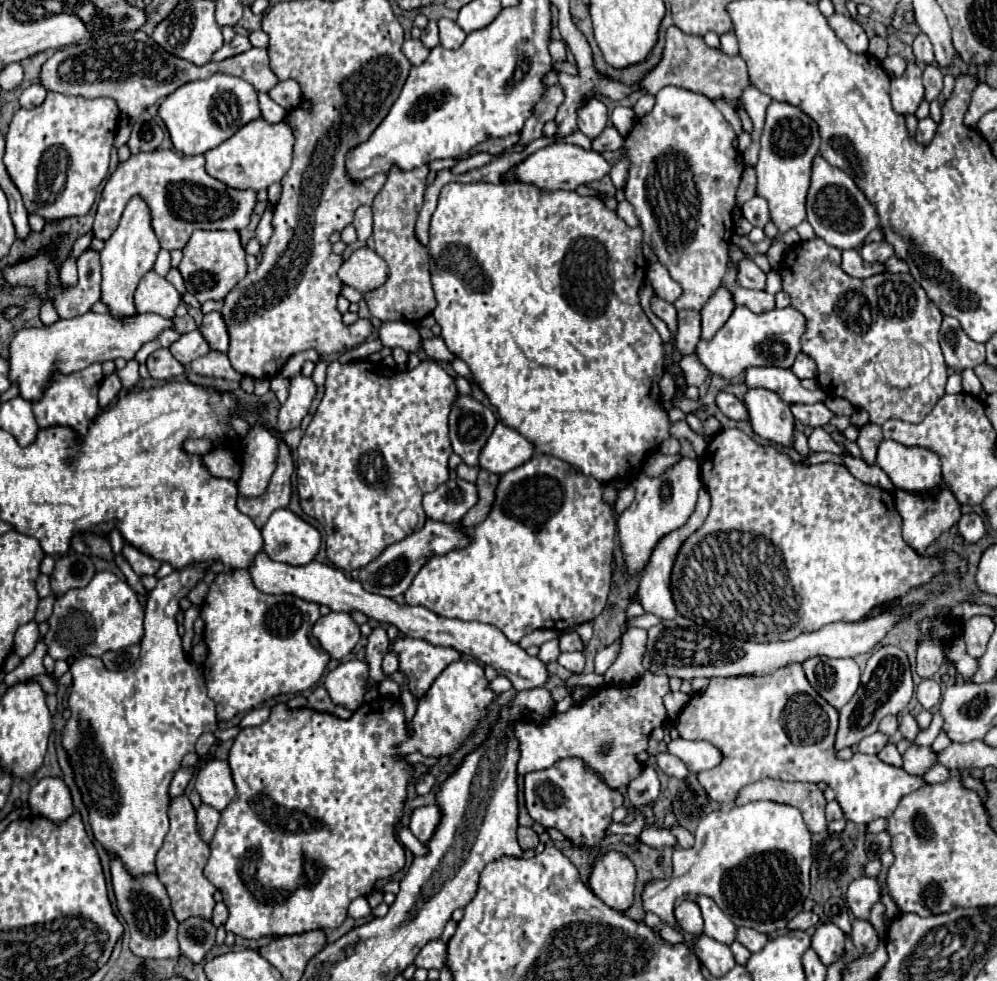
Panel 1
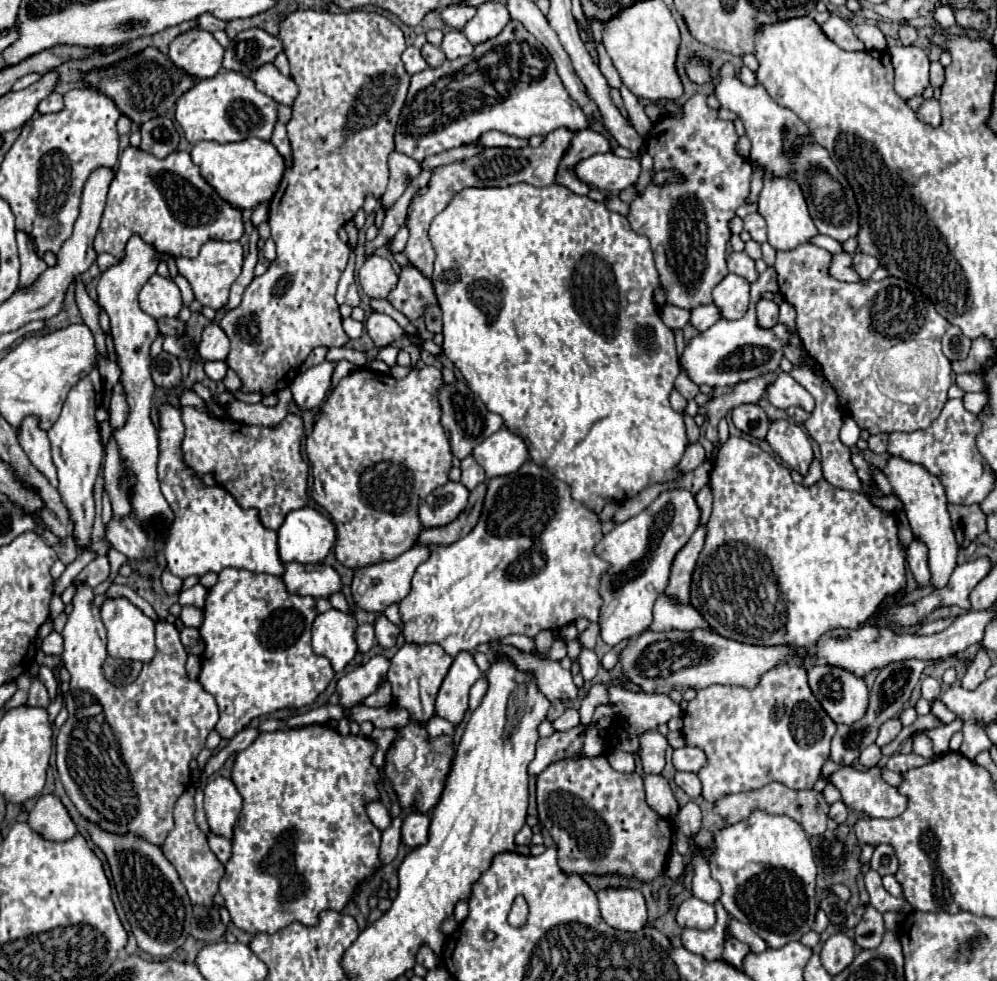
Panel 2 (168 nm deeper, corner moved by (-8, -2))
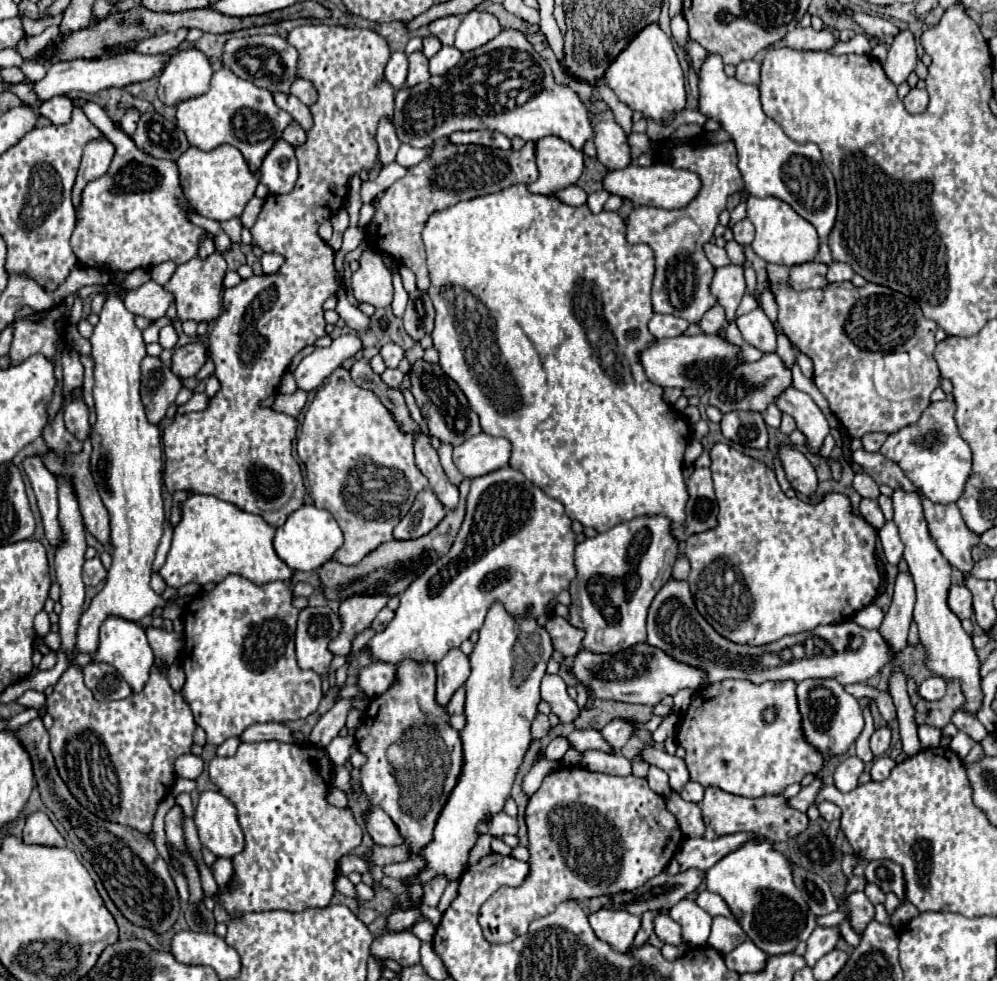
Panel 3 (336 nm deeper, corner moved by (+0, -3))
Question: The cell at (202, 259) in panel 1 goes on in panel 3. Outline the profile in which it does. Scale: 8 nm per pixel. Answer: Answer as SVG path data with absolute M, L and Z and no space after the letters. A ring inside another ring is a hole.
M214 251L210 257L194 257L184 265L178 265L170 281L164 285L168 291L174 293L176 297L176 309L178 309L178 319L194 319L194 321L212 321L220 315L220 297L222 297L222 279L226 275L226 261L224 255Z

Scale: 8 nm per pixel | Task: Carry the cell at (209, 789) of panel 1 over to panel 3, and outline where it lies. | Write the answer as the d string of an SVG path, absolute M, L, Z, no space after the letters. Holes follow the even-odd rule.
M202 791L194 823L202 845L216 857L232 859L244 849L244 833L236 819L236 807L220 791Z

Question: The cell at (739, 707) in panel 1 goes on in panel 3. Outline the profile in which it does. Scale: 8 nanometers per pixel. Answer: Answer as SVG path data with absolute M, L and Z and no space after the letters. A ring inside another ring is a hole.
M724 679L720 683L710 683L694 693L694 699L688 711L680 719L678 743L686 749L686 765L690 779L698 781L702 787L718 787L726 793L742 797L762 797L778 795L788 785L802 781L804 775L816 775L824 757L816 747L804 739L804 729L800 727L800 711L796 699L796 683L786 681L768 681L768 683L748 683L748 679Z

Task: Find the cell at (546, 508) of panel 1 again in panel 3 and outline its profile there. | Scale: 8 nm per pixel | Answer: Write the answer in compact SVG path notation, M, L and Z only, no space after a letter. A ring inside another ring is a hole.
M504 467L500 471L492 471L488 475L482 475L480 479L472 479L472 485L470 485L470 493L468 493L468 499L466 499L466 519L458 531L458 537L452 545L452 549L440 557L436 563L432 563L420 577L416 577L404 593L400 593L400 607L396 609L394 613L394 619L390 621L390 625L382 631L382 633L376 633L372 637L372 641L368 643L368 651L378 659L378 661L386 661L386 663L400 663L402 659L410 657L414 661L432 661L432 663L438 663L450 649L454 647L460 647L462 641L470 639L470 635L474 631L480 631L480 627L484 625L484 619L486 619L486 613L488 609L492 607L492 603L502 603L504 609L508 611L508 615L512 615L514 619L524 619L524 617L542 617L544 613L552 615L554 613L554 607L558 605L556 597L560 591L568 589L572 579L576 577L576 567L574 567L574 547L576 547L576 533L572 531L572 519L566 515L564 511L564 505L552 497L548 497L540 487L536 487L532 481L528 481L524 475L520 475L520 471L512 469L512 467Z

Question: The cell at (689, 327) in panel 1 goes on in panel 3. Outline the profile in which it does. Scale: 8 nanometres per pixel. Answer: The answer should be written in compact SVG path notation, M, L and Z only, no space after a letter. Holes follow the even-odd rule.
M718 303L712 307L712 309L708 309L706 313L704 313L704 317L700 319L700 329L704 331L704 333L716 333L716 331L720 331L724 325L726 325L726 317L724 317L724 307L720 307Z

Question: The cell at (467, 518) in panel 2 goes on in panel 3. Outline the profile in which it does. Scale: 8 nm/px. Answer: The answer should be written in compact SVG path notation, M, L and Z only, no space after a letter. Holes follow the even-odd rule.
M466 479L458 489L460 489L460 507L456 507L456 511L448 511L446 517L428 533L422 535L420 539L392 539L384 545L380 545L376 551L372 551L370 555L366 555L360 563L356 565L342 565L334 559L330 559L328 563L322 565L320 571L320 581L326 593L326 599L346 599L350 595L358 595L358 593L368 593L368 595L376 595L378 593L386 593L386 595L398 595L402 593L418 575L424 573L424 569L428 565L432 565L436 559L444 557L454 539L456 533L464 521L464 511L466 511L466 495L468 495L468 487L470 481Z

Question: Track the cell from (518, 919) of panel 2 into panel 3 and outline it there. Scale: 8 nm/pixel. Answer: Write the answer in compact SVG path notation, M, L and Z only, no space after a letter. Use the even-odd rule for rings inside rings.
M562 767L546 775L540 789L530 797L526 807L526 825L530 837L530 873L520 887L498 889L480 907L480 925L490 943L510 943L516 935L524 935L532 919L552 913L562 901L584 901L598 895L612 895L618 891L634 891L648 879L662 873L668 861L678 851L684 835L676 819L668 813L666 803L656 795L646 779L628 775L606 775L586 767Z

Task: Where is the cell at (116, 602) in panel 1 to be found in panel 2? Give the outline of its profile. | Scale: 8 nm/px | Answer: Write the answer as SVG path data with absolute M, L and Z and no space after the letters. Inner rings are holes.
M126 598L106 600L100 608L102 622L108 632L108 656L122 658L122 660L136 660L136 662L150 662L156 654L154 644L154 622L146 618L134 604L130 604Z

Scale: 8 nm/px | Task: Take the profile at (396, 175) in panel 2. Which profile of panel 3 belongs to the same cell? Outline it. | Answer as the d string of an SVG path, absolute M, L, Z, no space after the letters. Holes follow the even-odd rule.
M382 119L378 125L378 133L376 133L376 143L378 143L378 159L382 165L390 165L396 161L396 153L400 149L400 141L394 133L394 127L388 119Z

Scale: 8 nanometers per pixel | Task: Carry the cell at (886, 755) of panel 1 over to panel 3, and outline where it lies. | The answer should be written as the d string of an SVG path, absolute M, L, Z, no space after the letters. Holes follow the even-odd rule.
M878 757L878 759L874 761L874 765L872 765L872 771L870 771L872 779L874 779L874 781L886 779L886 777L890 775L890 771L892 771L894 765L896 765L894 759L890 759L890 757Z

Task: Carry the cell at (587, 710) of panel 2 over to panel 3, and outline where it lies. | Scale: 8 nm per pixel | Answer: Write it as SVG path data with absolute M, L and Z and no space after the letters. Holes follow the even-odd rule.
M556 735L556 737L552 737L552 741L548 743L544 757L546 757L546 759L560 761L566 751L568 751L568 739L566 739L564 735Z

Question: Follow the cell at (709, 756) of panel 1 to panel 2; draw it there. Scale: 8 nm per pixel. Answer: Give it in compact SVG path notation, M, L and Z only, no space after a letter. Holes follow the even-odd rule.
M678 748L672 754L672 764L680 772L698 772L704 766L704 752L700 748Z

